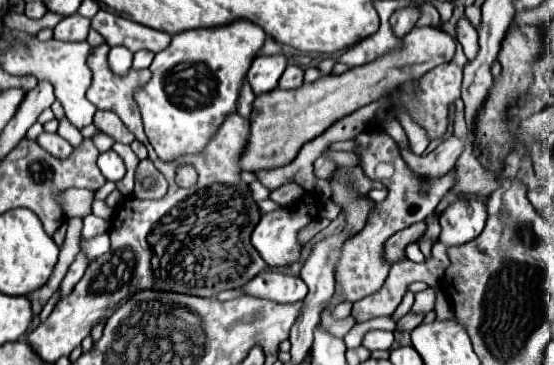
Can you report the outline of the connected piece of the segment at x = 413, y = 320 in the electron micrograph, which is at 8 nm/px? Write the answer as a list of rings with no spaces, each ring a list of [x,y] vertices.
[[[410,312],[410,314],[406,314],[406,316],[402,318],[402,330],[414,330],[416,326],[420,326],[420,324],[422,324],[424,316],[426,316],[424,312],[420,312],[420,314]]]

